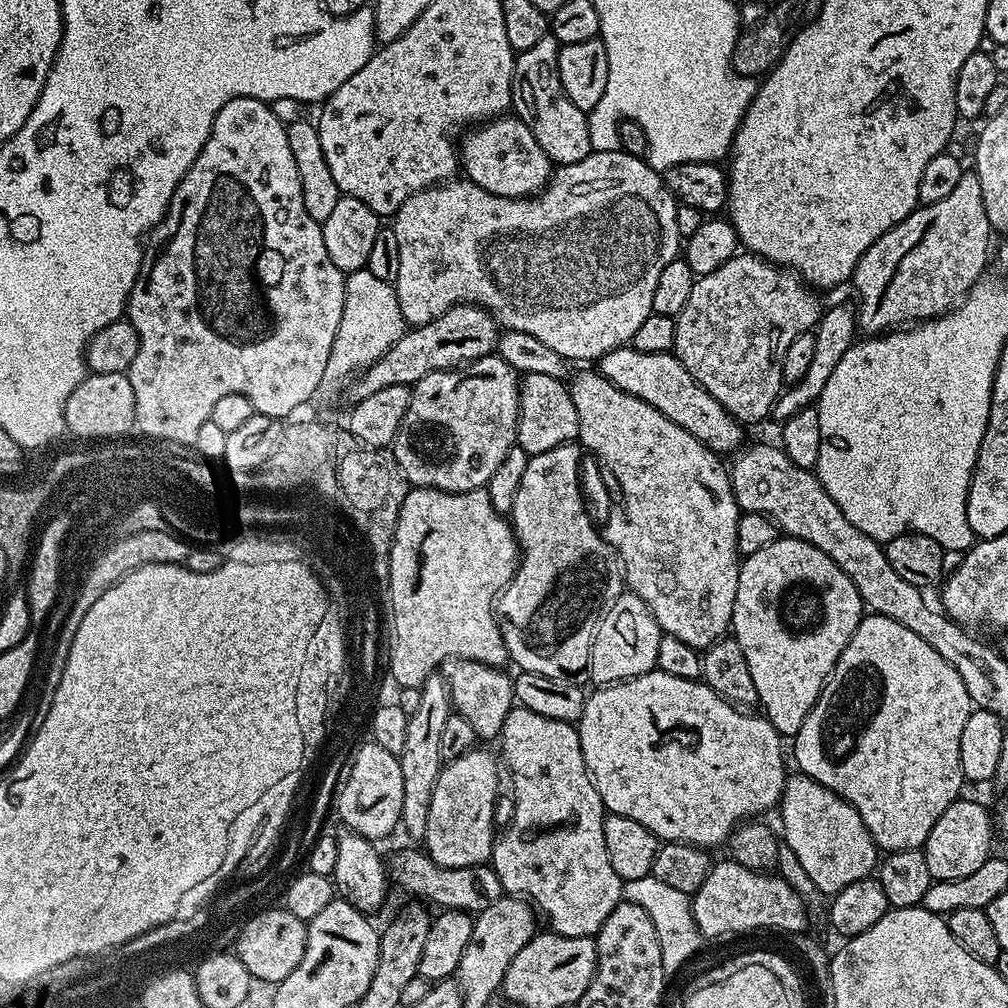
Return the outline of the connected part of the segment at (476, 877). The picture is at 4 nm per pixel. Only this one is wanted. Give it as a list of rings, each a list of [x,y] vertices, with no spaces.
[[[404,848],[397,854],[396,865],[393,868],[391,865],[390,872],[394,877],[395,887],[397,884],[410,895],[421,896],[422,899],[437,904],[437,909],[440,910],[475,914],[486,910],[486,906],[490,906],[490,902],[494,902],[502,895],[498,874],[488,862],[480,865],[447,868],[434,862],[424,850],[415,852],[412,848]]]

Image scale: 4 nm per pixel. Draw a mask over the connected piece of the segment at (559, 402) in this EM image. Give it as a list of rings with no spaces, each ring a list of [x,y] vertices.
[[[523,373],[520,382],[520,409],[516,423],[516,444],[526,450],[529,456],[537,456],[554,446],[573,443],[578,437],[578,410],[574,410],[574,398],[569,385],[564,380],[550,378],[550,374]]]

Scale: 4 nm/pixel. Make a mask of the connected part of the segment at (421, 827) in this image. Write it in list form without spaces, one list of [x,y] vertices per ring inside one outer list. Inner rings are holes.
[[[439,674],[427,676],[419,687],[422,702],[413,716],[408,717],[406,726],[406,746],[399,754],[402,766],[402,814],[400,828],[412,840],[425,839],[426,820],[429,817],[430,800],[434,795],[435,783],[446,761],[442,754],[442,729],[446,718],[453,715],[452,699],[448,684]]]

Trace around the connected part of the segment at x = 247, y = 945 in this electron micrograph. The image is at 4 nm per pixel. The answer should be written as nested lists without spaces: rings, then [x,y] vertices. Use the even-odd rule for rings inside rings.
[[[282,906],[268,908],[239,925],[234,941],[234,955],[240,959],[242,966],[246,966],[253,981],[265,980],[269,986],[275,986],[289,976],[298,962],[302,962],[307,933],[308,926],[302,918],[294,918],[294,914],[290,914]]]

